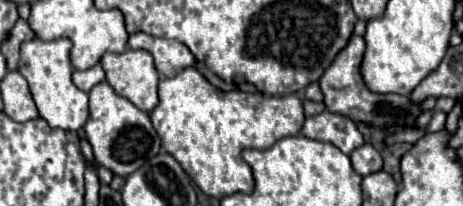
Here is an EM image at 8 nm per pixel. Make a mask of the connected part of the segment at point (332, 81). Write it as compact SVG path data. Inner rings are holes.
M352 36L348 46L336 56L336 60L330 64L330 68L322 76L322 94L324 104L328 112L348 116L354 122L368 124L376 130L388 130L392 126L404 126L404 128L416 128L416 118L422 114L422 104L412 102L410 96L402 94L378 94L370 92L368 86L362 80L360 64L366 50L366 42L362 36Z

